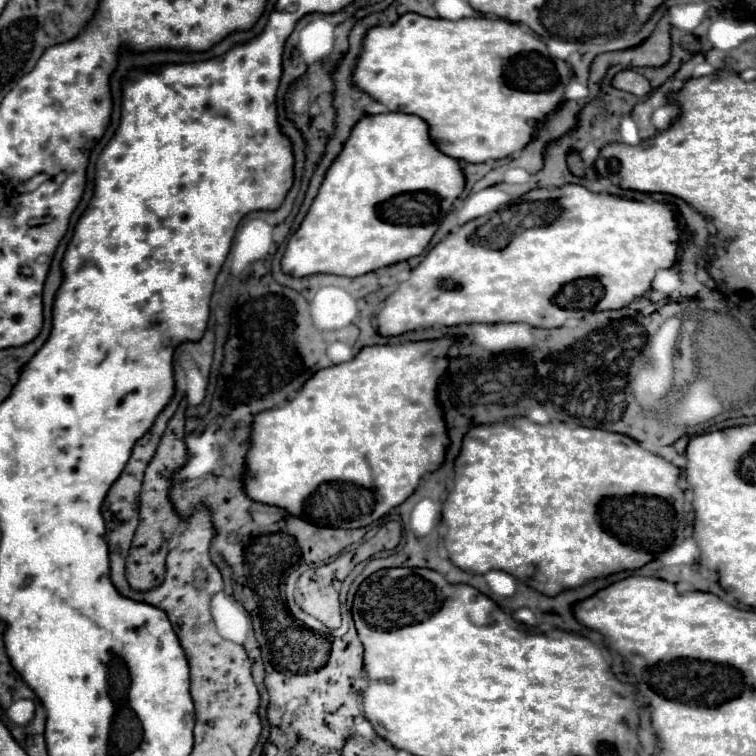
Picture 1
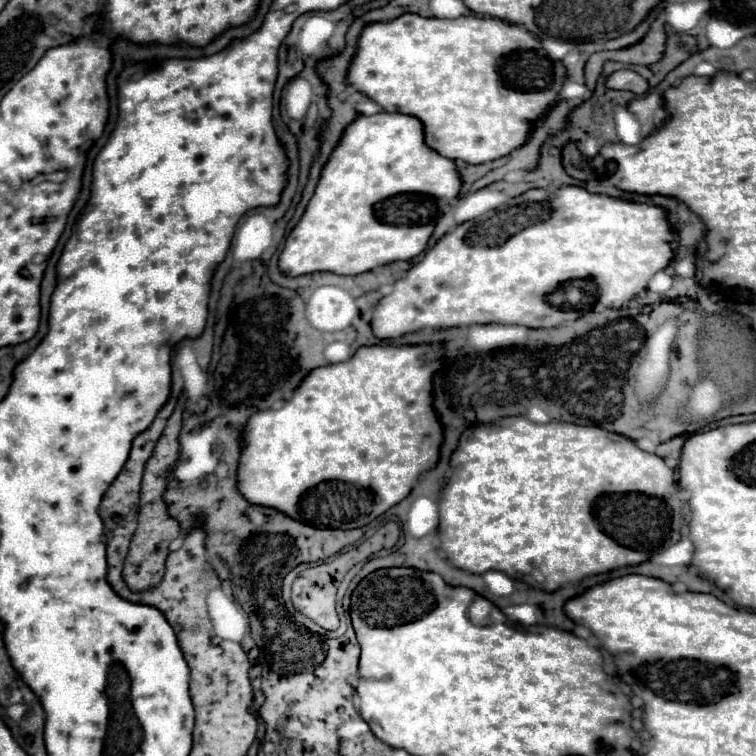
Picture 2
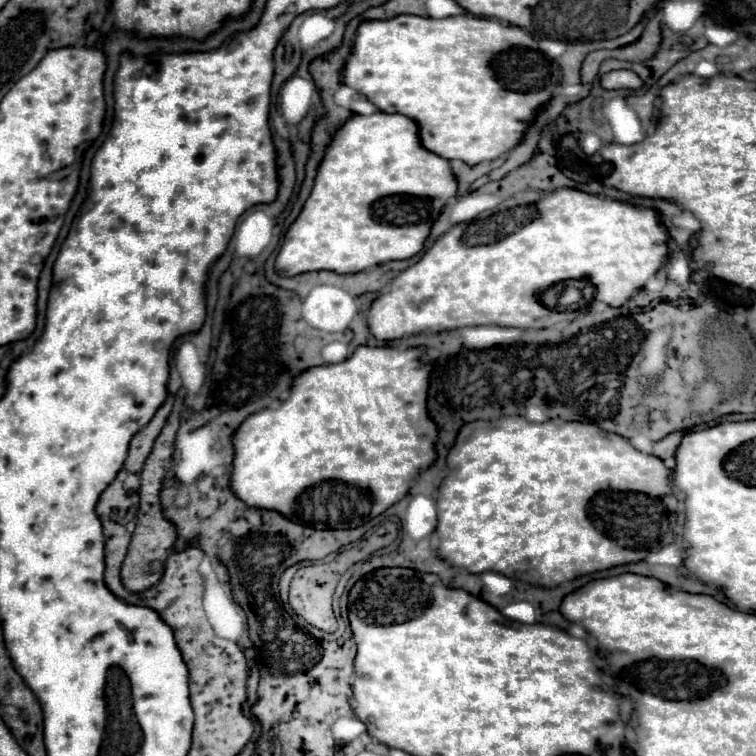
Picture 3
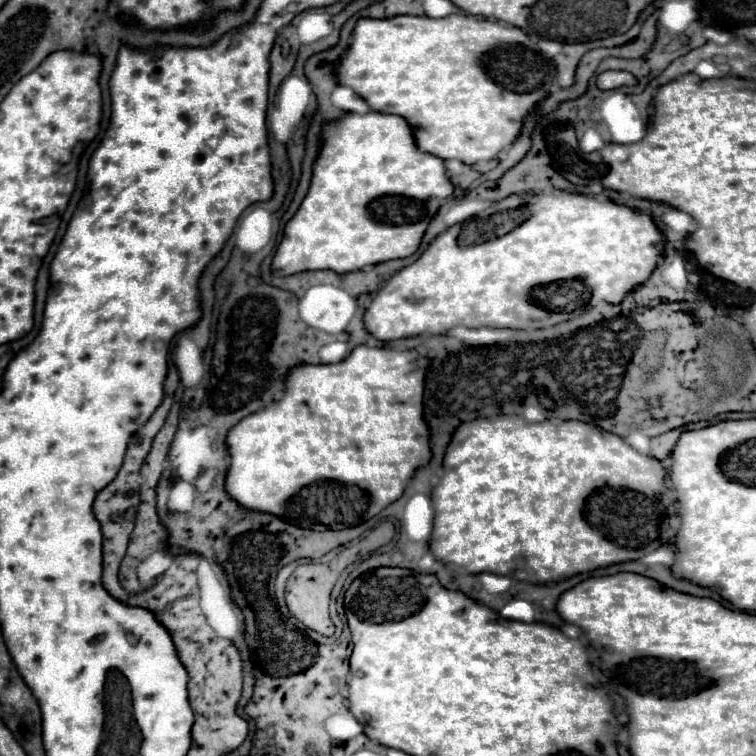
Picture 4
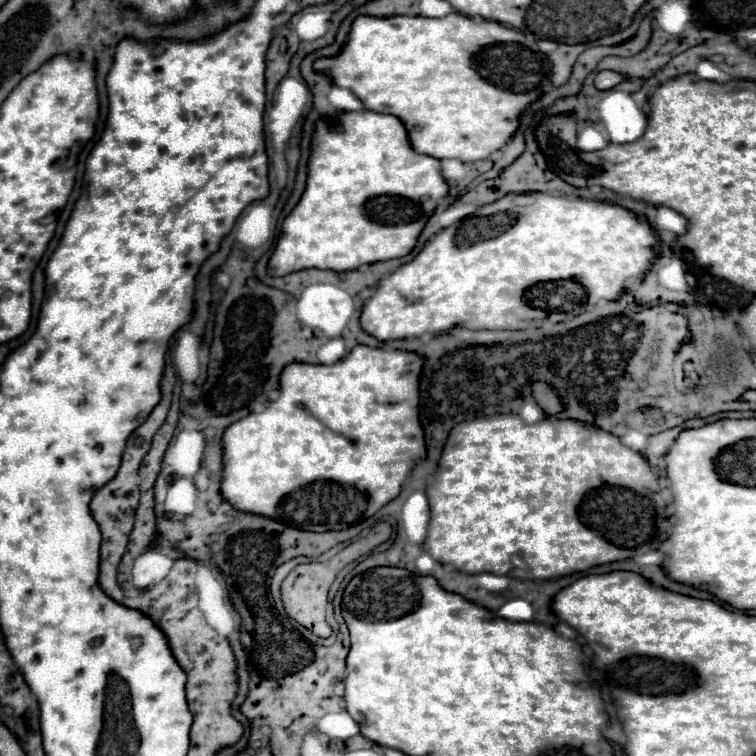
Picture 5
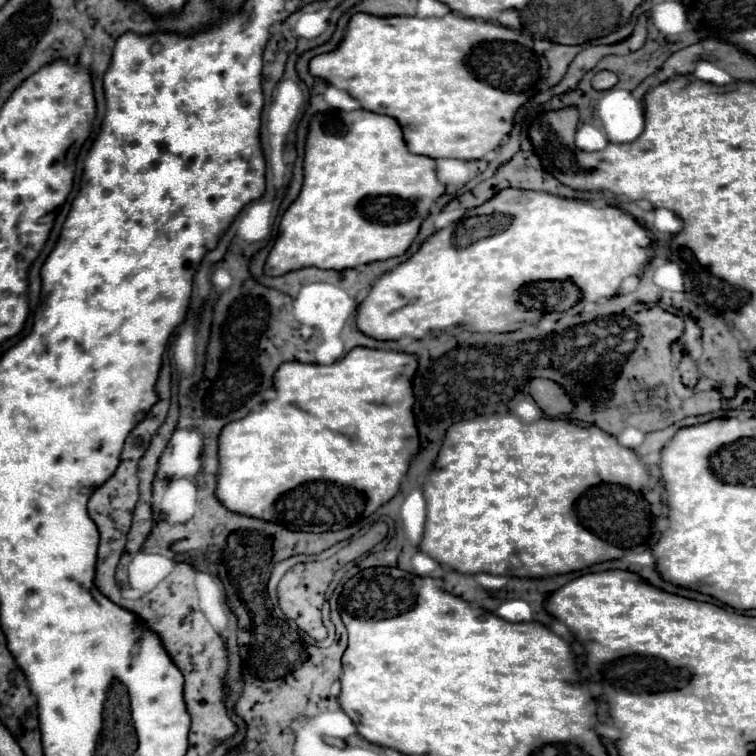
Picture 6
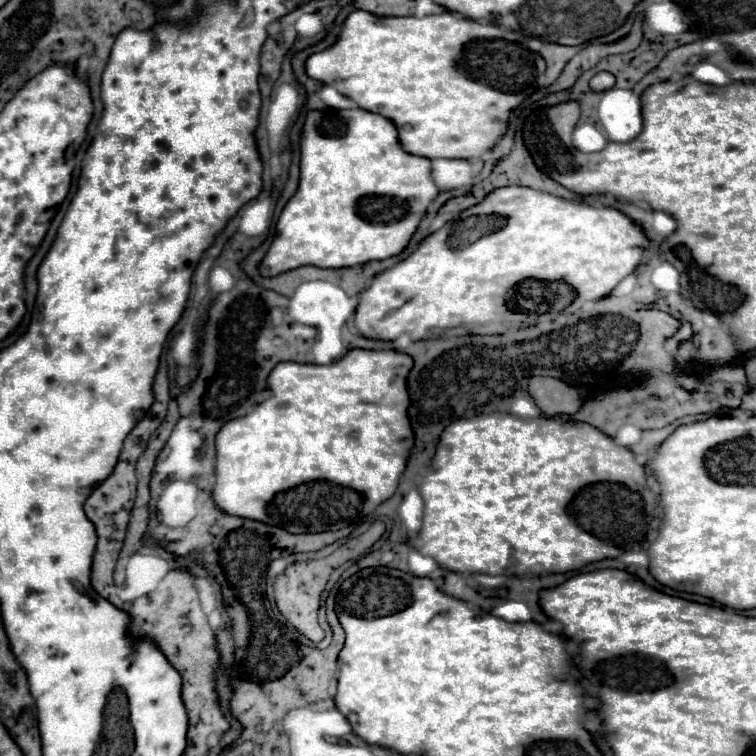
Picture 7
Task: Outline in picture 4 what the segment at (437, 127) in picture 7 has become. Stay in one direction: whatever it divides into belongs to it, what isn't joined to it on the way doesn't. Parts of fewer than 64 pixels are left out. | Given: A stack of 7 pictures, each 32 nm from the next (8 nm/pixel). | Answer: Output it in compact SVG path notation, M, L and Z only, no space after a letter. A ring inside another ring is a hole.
M450 14L446 18L360 18L354 26L352 42L334 68L334 74L338 76L340 86L352 88L372 110L406 118L418 150L434 154L442 160L456 158L464 164L490 160L500 150L510 146L518 136L528 110L546 98L548 88L556 80L554 64L538 52L526 32L470 14ZM480 30L500 30L502 34L494 34L494 42L486 42L486 34L480 34Z

